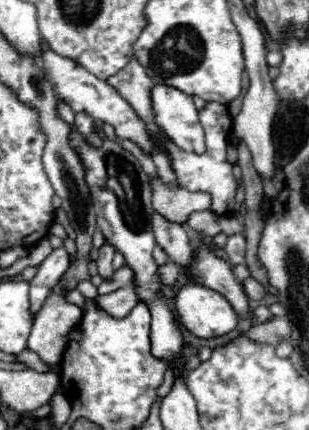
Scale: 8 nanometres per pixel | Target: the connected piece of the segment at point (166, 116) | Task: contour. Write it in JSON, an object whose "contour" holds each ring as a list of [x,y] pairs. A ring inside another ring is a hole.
{"contour":[[[155,85],[151,89],[151,101],[155,123],[177,147],[191,153],[205,151],[203,127],[189,95],[179,89],[171,89],[169,85]]]}

